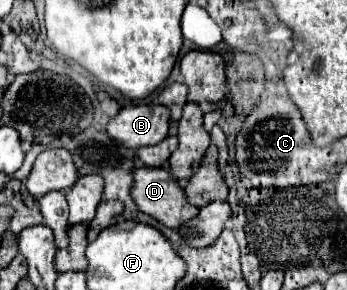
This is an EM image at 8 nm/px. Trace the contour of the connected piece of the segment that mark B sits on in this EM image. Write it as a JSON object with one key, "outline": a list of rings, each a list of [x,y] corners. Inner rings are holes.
{"outline":[[[131,104],[107,124],[107,134],[127,148],[153,146],[167,138],[169,110],[161,104]]]}

